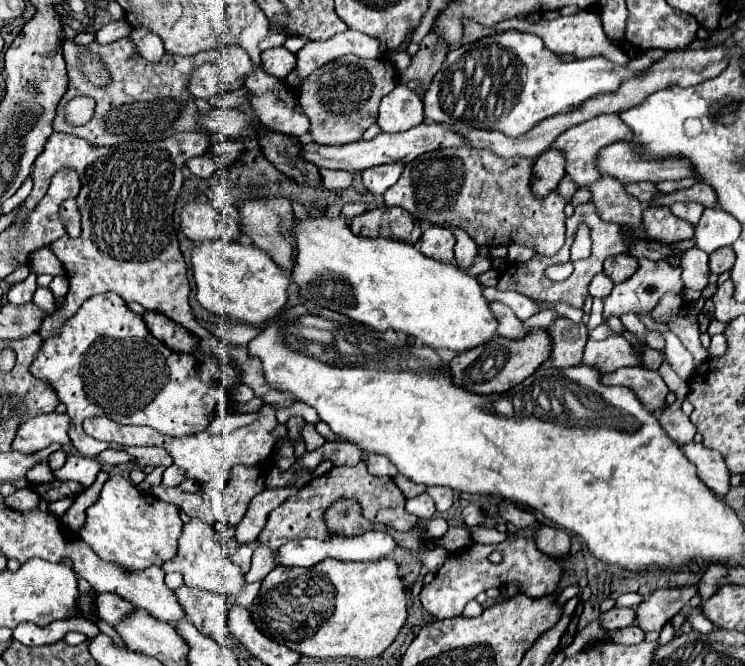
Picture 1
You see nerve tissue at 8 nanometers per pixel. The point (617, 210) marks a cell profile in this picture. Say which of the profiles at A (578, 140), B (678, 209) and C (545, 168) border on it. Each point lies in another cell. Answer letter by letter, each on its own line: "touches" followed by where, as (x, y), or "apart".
A: touches (594, 181)
B: apart
C: apart

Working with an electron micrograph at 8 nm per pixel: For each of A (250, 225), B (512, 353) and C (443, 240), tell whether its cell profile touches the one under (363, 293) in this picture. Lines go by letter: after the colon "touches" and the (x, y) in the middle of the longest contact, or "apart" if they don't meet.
A: touches (296, 247)
B: touches (478, 345)
C: touches (434, 258)

